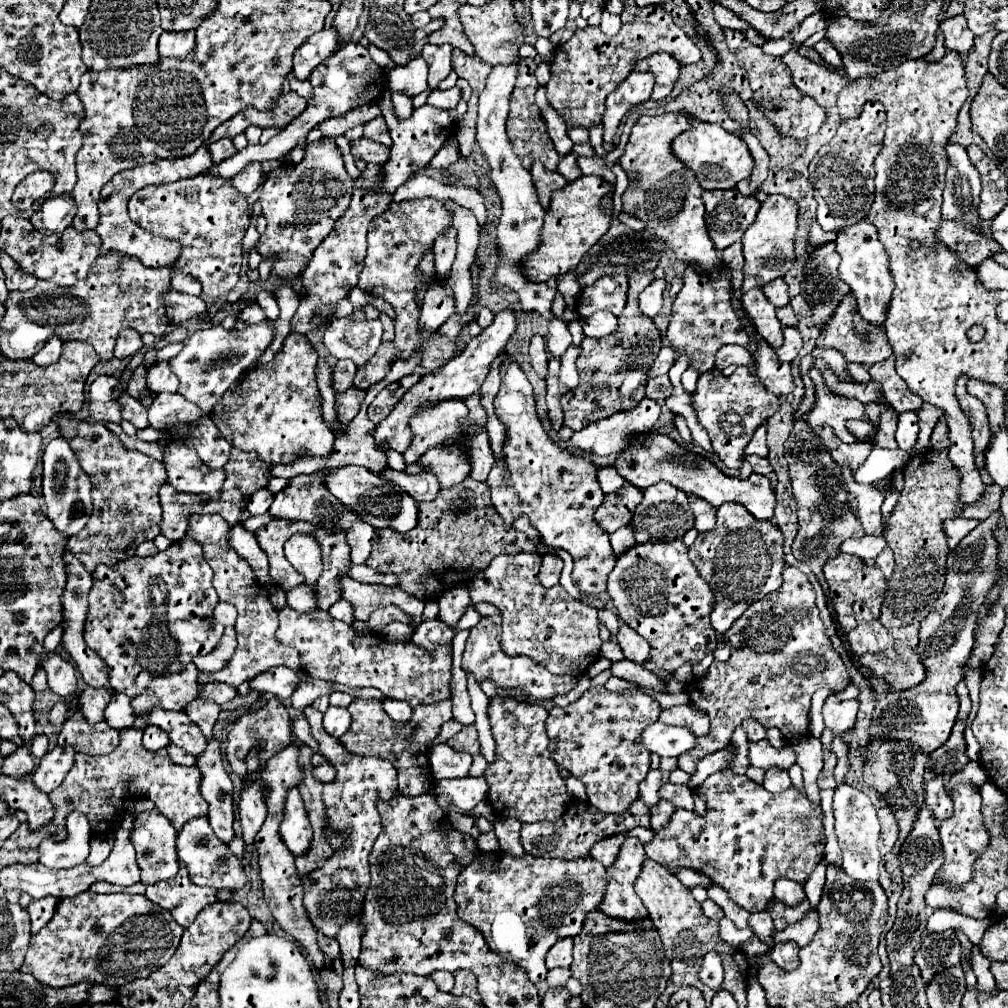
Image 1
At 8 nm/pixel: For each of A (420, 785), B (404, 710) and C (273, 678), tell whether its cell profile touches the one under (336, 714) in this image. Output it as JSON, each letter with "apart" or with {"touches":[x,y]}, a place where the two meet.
{"A":{"touches":[350,722]},"B":"apart","C":"apart"}

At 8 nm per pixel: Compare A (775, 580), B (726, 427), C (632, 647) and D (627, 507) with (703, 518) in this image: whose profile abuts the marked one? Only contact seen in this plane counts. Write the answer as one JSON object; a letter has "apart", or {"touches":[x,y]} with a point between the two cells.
{"A":{"touches":[714,524]},"B":"apart","C":"apart","D":"apart"}

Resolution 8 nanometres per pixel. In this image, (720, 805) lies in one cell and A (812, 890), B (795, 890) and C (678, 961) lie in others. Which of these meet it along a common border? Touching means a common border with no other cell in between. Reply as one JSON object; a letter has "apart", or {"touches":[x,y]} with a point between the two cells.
{"A":{"touches":[812,872]},"B":{"touches":[788,879]},"C":{"touches":[659,863]}}

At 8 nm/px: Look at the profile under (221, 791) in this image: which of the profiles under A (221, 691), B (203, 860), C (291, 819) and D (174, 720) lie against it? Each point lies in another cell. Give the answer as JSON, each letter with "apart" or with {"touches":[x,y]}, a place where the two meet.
{"A":"apart","B":{"touches":[214,832]},"C":"apart","D":{"touches":[204,750]}}

